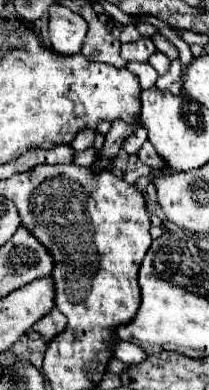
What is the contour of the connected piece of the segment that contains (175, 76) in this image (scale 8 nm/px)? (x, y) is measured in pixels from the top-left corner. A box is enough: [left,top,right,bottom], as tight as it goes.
[156,59,182,95]

